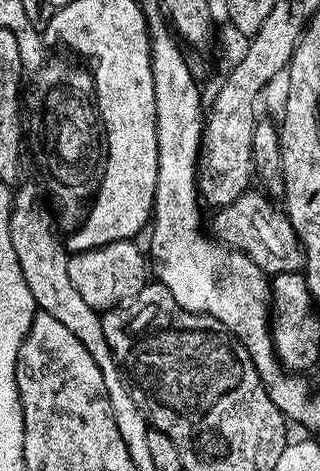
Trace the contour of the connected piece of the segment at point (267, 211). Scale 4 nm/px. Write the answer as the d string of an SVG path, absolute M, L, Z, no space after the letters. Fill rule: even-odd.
M249 191L234 203L223 206L212 221L211 232L230 249L240 253L255 254L255 249L264 256L263 264L269 274L299 273L304 268L304 251L296 238L294 227L288 221L288 214L278 207L273 198L263 192Z

